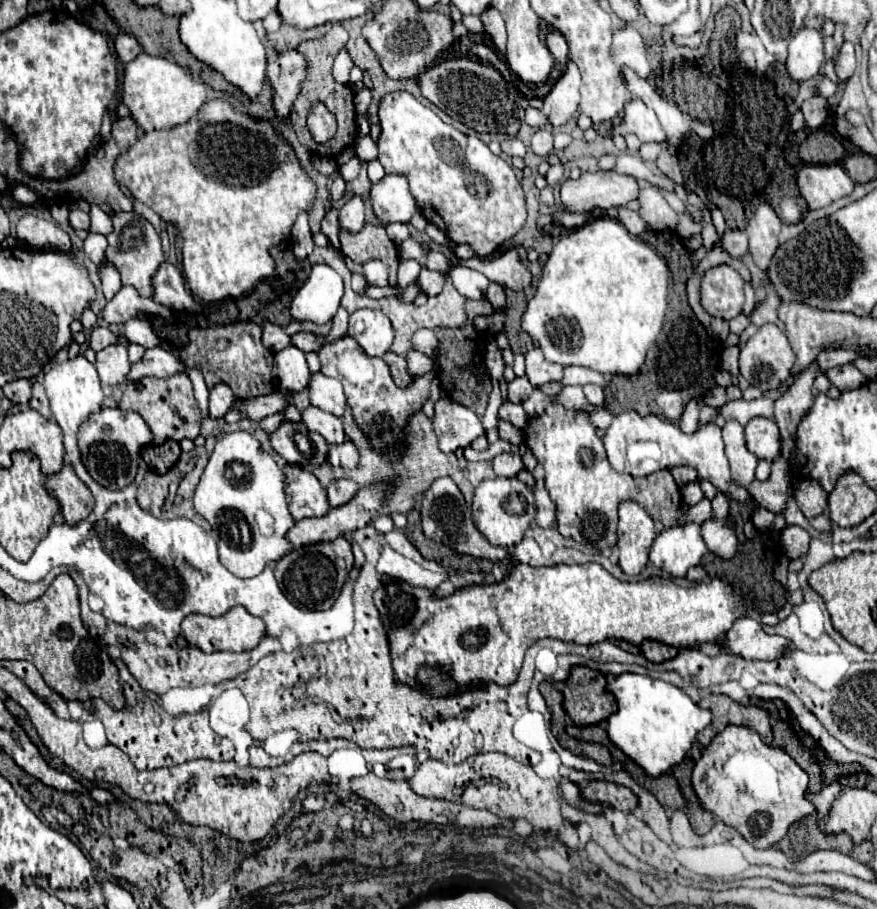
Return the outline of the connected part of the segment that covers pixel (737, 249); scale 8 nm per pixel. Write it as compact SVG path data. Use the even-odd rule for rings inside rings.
M727 230L723 234L721 242L723 242L723 248L735 258L741 258L747 252L747 242L745 242L745 232L743 230Z

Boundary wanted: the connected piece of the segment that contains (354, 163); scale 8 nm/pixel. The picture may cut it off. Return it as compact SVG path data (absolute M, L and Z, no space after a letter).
M355 156L355 158L351 158L347 164L343 164L343 166L339 168L339 174L341 174L341 178L343 178L345 182L353 180L353 178L359 174L359 158Z

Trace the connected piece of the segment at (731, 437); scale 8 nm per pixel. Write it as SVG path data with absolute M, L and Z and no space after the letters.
M729 420L723 426L723 440L725 440L725 456L731 464L731 476L735 476L739 484L749 486L755 480L755 468L759 458L747 450L743 438L743 426L737 420Z

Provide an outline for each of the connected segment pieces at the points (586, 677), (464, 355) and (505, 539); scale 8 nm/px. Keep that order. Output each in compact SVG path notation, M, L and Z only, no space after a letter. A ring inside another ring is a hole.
M587 666L571 668L563 686L565 710L577 726L599 724L607 720L615 708L615 696L605 690L605 674Z
M487 298L481 300L467 300L465 302L465 312L467 312L467 322L461 328L447 328L445 332L441 328L435 328L435 336L439 338L439 348L437 348L437 356L435 356L435 364L437 364L437 376L441 380L441 386L445 390L447 396L451 396L451 400L471 408L475 414L483 416L485 408L487 408L487 400L491 394L491 388L487 388L487 382L477 382L475 376L471 376L469 364L475 356L481 354L481 334L477 334L477 330L473 328L473 318L479 314L493 314L493 306Z
M487 478L481 480L475 488L471 514L477 530L487 538L489 544L511 548L523 540L527 526L531 526L535 518L535 502L531 496L531 488L525 486L517 478Z

